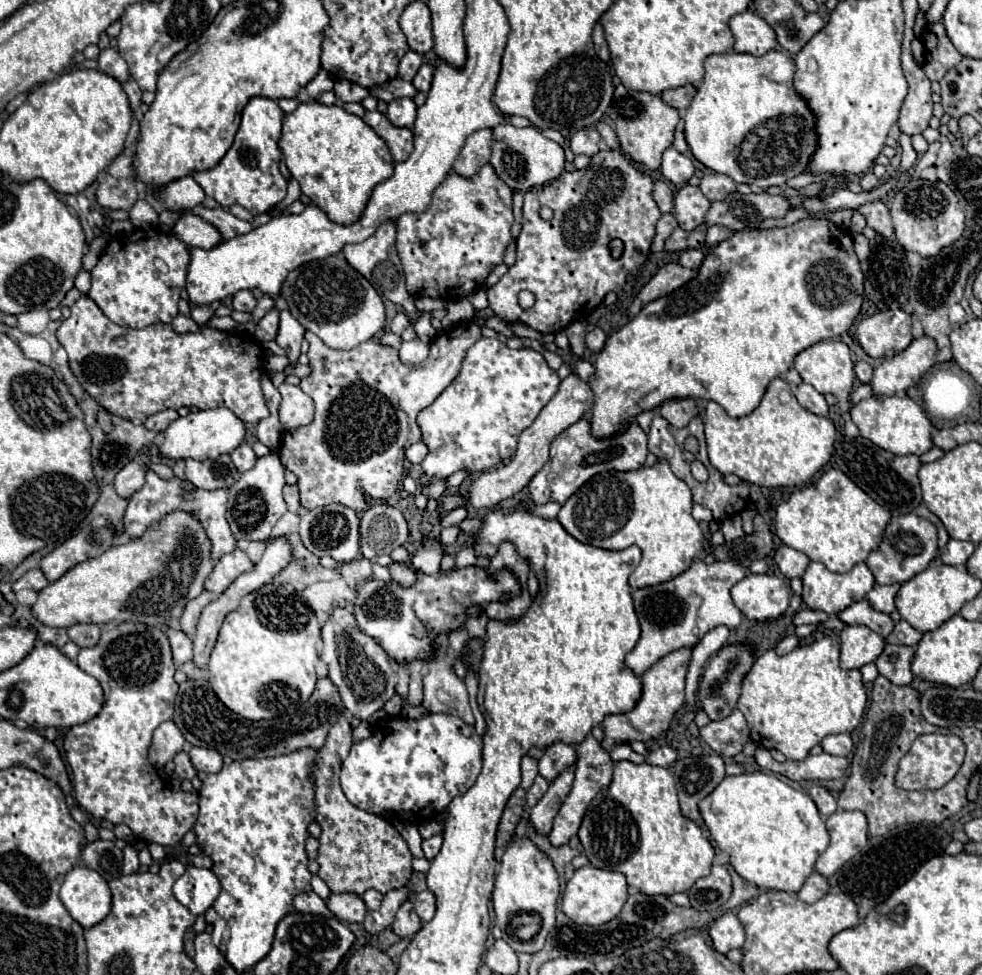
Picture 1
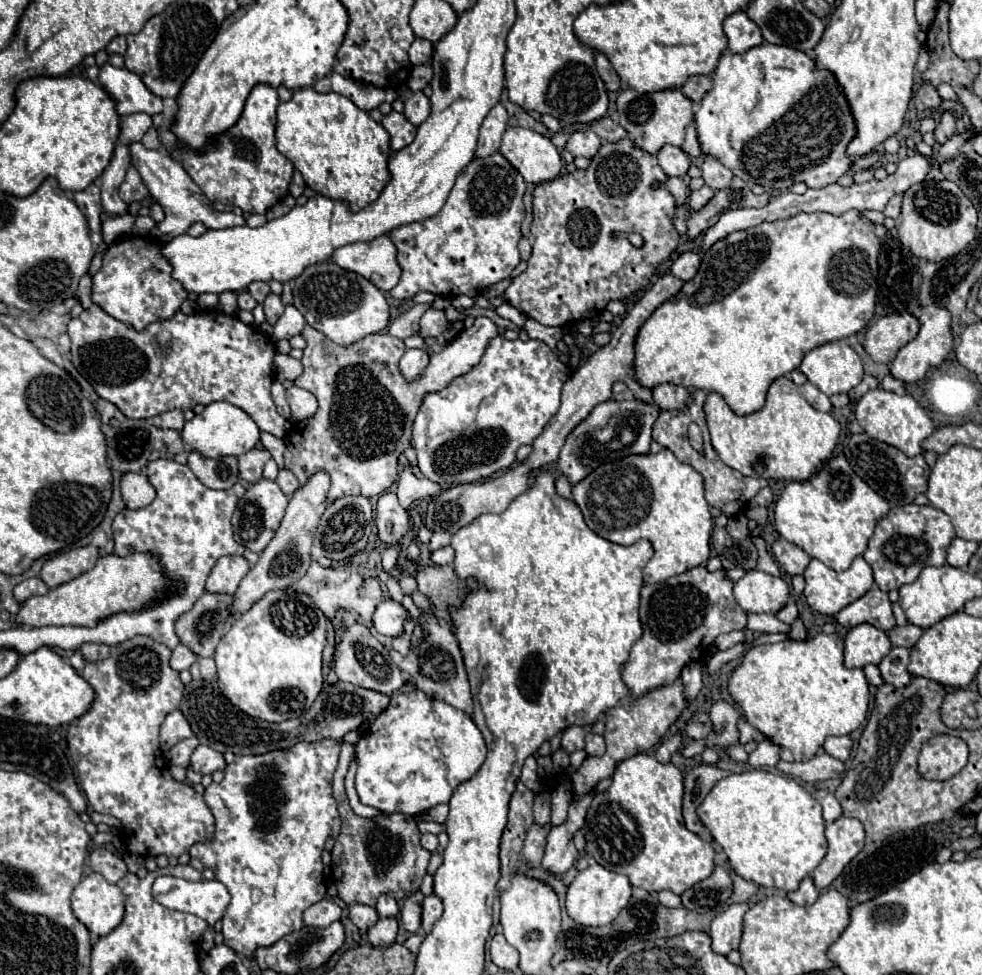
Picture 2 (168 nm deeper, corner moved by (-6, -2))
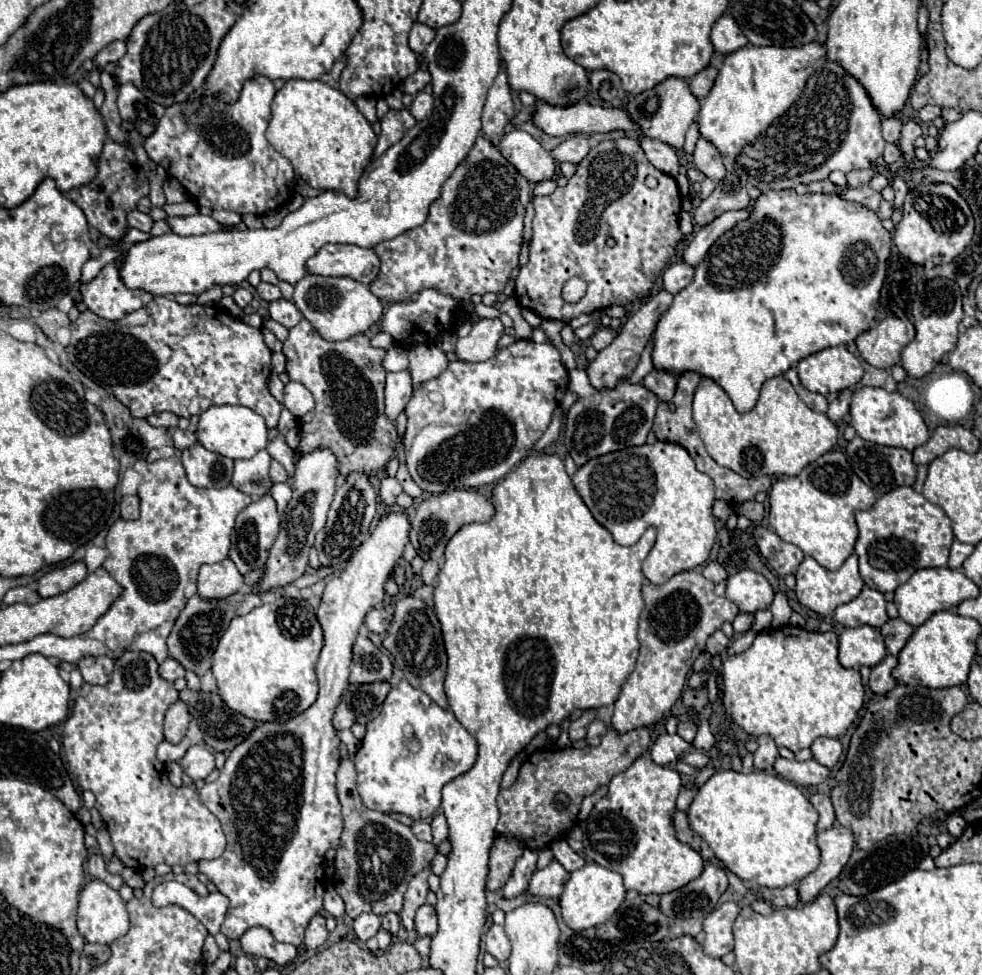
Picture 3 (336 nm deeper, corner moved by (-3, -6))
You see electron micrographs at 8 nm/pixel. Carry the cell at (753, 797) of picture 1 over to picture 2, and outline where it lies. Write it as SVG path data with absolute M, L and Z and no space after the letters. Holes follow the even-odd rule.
M751 770L743 774L731 774L719 780L707 794L705 802L697 808L697 816L711 830L713 840L721 844L733 870L759 886L779 888L785 892L795 892L801 880L807 878L827 854L825 822L821 816L819 802L791 776L773 774L767 770Z

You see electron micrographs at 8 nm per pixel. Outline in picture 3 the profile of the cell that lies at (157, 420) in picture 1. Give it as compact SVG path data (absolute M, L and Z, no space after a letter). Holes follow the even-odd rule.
M160 412L160 414L152 414L146 418L152 426L162 426L162 428L170 428L170 426L178 426L178 416L172 412Z

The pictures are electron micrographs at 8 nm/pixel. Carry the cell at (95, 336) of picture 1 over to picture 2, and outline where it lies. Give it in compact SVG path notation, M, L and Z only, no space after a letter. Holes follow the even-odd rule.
M91 304L91 308L83 310L77 318L71 318L67 334L71 338L73 366L103 400L115 404L127 418L147 420L167 410L187 410L195 408L197 404L207 406L211 402L223 400L245 410L261 430L273 436L285 438L291 430L291 422L279 416L269 394L273 384L275 342L269 336L261 334L255 326L243 324L237 316L227 316L217 310L215 314L199 312L195 316L177 312L171 320L153 322L139 332L131 328L131 324L115 320L97 304Z

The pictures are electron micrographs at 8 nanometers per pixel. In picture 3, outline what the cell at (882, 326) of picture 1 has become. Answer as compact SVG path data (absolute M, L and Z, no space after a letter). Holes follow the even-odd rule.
M890 315L876 328L856 338L860 356L874 368L892 368L900 362L900 352L916 335L914 325L905 317Z

